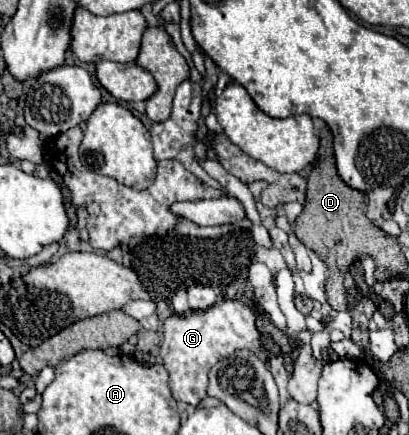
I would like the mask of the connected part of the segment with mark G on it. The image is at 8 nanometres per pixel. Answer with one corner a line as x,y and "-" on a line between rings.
225,299
215,303
205,311
187,311
183,315
171,313
163,321
163,345
161,359
169,373
169,389
175,401
183,401
191,407
199,407
201,399
207,395
209,385
209,369
235,353
237,349
249,349
257,355
267,369
271,369
271,361
263,351
261,331
257,327
257,317
251,305
245,299

